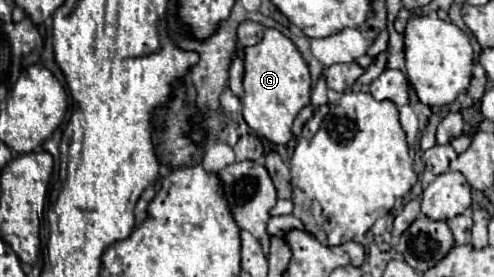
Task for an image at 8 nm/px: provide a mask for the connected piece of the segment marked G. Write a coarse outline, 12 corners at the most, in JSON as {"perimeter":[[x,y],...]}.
{"perimeter":[[276,28],[244,48],[246,124],[292,138],[310,72]]}

